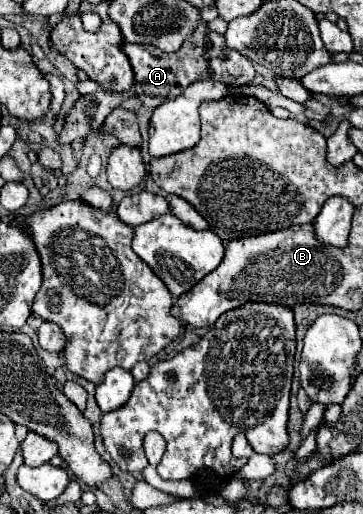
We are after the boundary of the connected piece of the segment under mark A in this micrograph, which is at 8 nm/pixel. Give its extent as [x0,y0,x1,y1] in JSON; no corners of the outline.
[121,21,255,107]

